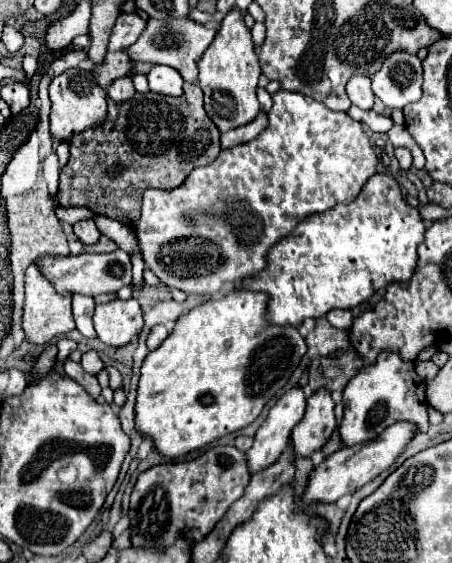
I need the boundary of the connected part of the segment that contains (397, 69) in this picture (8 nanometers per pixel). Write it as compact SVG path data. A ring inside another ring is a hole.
M396 51L372 77L374 95L392 109L402 109L422 95L422 63L416 55Z

